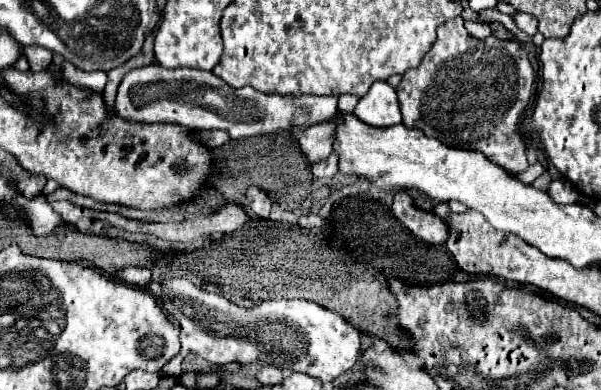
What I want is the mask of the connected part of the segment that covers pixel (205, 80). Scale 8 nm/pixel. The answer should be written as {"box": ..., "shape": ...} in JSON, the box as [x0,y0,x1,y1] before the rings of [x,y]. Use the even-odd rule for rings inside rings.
{"box":[115,65,337,139],"shape":[[[145,65],[131,69],[123,75],[115,99],[115,109],[121,117],[129,121],[141,123],[179,123],[191,129],[225,129],[231,139],[265,135],[273,131],[287,129],[307,129],[317,121],[327,121],[337,113],[337,95],[277,95],[277,93],[261,93],[253,87],[235,89],[227,85],[223,79],[213,75],[211,71],[201,69],[165,69],[161,65]],[[209,91],[219,93],[225,101],[235,101],[233,105],[213,107],[207,105],[205,95]]]}

